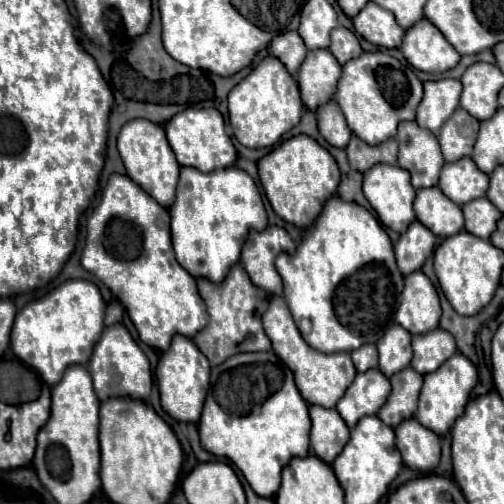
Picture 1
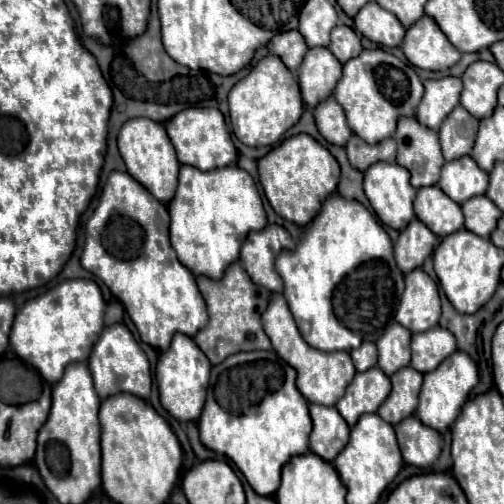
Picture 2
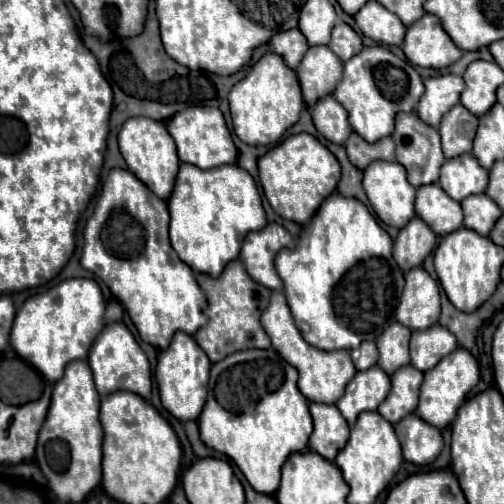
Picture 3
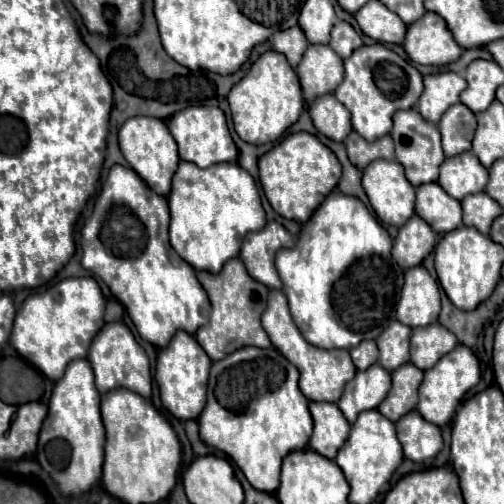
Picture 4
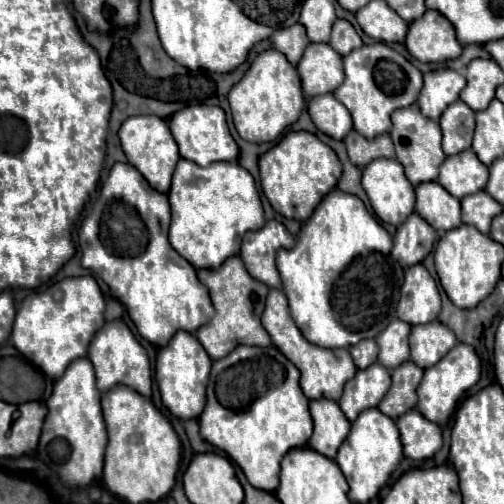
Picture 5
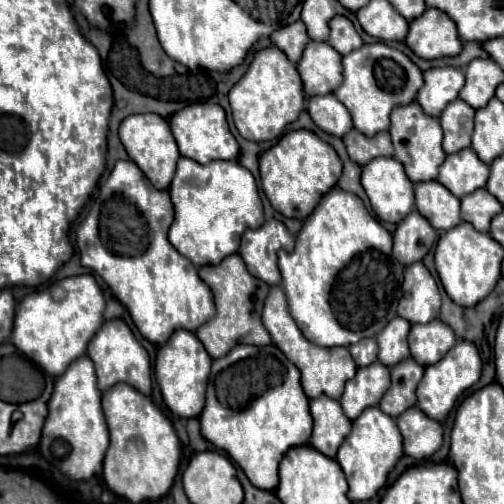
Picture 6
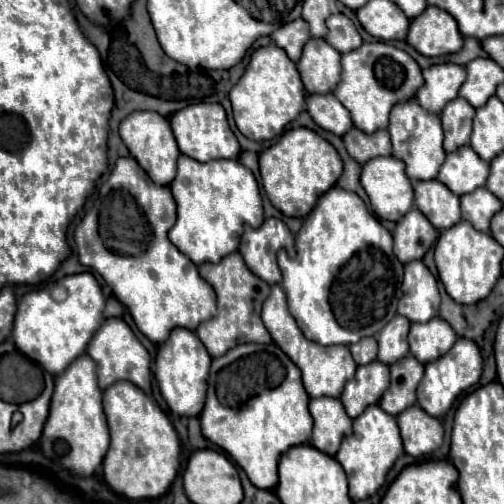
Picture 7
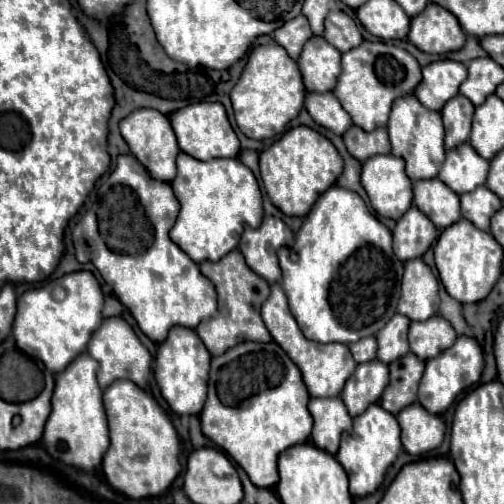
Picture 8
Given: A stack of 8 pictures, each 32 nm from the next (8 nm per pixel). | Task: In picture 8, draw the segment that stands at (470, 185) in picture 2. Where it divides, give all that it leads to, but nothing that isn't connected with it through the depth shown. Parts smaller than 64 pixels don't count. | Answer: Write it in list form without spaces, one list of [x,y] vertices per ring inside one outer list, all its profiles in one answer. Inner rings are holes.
[[[464,142],[452,150],[446,150],[446,160],[440,166],[438,178],[448,184],[456,194],[464,194],[464,192],[472,192],[476,186],[482,186],[484,180],[488,176],[488,160],[484,160],[470,142]]]

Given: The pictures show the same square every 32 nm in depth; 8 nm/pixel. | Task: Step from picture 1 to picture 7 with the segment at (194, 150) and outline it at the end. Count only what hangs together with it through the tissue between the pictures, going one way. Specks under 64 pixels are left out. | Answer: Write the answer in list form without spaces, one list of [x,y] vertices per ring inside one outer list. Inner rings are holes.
[[[190,104],[188,108],[182,108],[180,112],[174,112],[170,116],[170,124],[178,142],[178,148],[182,154],[198,160],[198,162],[208,162],[214,158],[238,158],[240,144],[234,136],[234,132],[228,126],[226,112],[222,104]]]

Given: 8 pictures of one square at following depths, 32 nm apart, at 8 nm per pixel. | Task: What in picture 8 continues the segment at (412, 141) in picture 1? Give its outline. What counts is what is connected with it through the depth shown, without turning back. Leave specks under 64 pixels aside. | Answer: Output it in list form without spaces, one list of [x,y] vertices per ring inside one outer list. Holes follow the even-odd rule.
[[[414,94],[400,96],[400,100],[396,100],[392,106],[386,128],[392,144],[392,154],[404,158],[406,174],[410,180],[434,178],[438,174],[438,168],[444,162],[444,126],[440,112],[424,108]]]

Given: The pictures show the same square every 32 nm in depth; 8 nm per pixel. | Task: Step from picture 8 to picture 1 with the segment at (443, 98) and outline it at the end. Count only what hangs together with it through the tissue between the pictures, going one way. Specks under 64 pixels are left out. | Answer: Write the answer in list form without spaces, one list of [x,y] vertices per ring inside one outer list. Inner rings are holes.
[[[456,78],[424,82],[424,98],[416,114],[416,122],[420,124],[420,128],[438,134],[440,126],[458,108],[460,92],[462,92],[462,82]]]

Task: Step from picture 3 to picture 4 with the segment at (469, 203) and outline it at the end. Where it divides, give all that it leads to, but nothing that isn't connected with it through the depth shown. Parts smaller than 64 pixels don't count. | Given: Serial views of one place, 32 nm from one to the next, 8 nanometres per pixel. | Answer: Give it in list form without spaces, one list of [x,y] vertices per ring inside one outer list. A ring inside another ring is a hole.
[[[486,192],[470,194],[462,200],[462,218],[466,226],[474,226],[478,232],[488,234],[492,220],[502,214],[500,204],[492,200]]]

